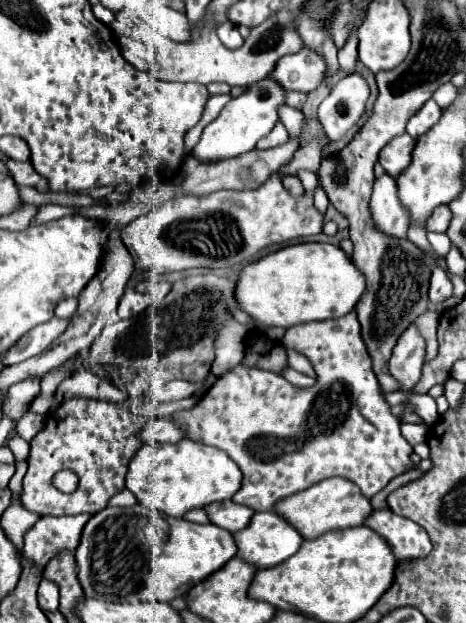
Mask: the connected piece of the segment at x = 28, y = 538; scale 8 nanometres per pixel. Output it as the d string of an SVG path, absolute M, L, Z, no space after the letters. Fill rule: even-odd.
M42 516L24 536L24 558L44 572L46 564L64 550L74 552L90 516Z

